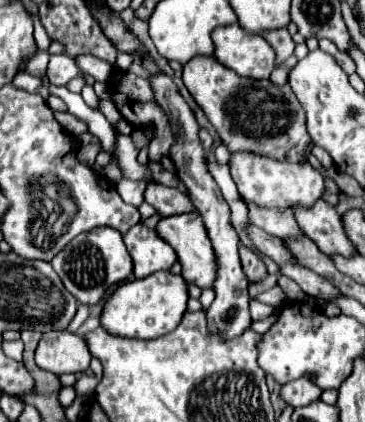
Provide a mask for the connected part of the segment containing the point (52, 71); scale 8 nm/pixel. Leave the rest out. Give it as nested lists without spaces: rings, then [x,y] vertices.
[[[51,55],[47,66],[46,76],[49,79],[55,79],[55,86],[66,86],[67,83],[77,76],[84,76],[87,85],[93,86],[95,79],[84,74],[78,67],[75,61],[64,55]]]

